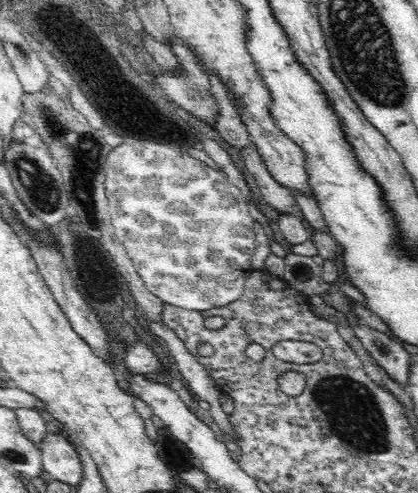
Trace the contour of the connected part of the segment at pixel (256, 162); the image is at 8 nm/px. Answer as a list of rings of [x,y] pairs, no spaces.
[[[247,149],[241,154],[247,171],[251,172],[251,175],[255,177],[257,185],[261,190],[260,195],[265,198],[265,201],[273,205],[278,211],[289,212],[297,216],[297,218],[304,219],[303,213],[297,205],[291,190],[282,184],[279,184],[267,170],[267,167],[263,164],[261,156],[255,152],[255,150]]]

